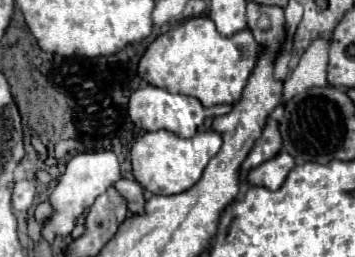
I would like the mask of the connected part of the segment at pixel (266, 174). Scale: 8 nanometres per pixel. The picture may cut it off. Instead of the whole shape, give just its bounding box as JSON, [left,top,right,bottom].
[247,151,295,189]

